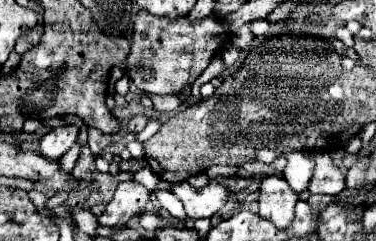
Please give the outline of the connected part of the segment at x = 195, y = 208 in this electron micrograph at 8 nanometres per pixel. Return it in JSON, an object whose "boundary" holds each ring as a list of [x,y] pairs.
{"boundary":[[[187,181],[173,185],[171,189],[185,205],[185,213],[189,219],[201,219],[201,217],[213,217],[231,197],[229,189],[217,181],[211,181],[203,189],[193,189]]]}

